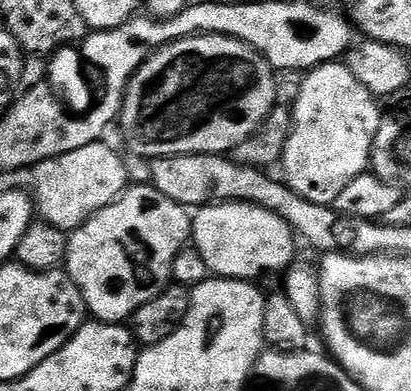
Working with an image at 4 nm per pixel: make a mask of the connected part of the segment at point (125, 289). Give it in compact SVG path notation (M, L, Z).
M132 183L117 201L98 211L86 224L71 230L66 272L78 291L82 291L85 310L95 320L124 323L136 314L138 307L150 303L150 299L168 288L172 281L172 260L189 244L192 220L189 210L166 199L151 183Z

